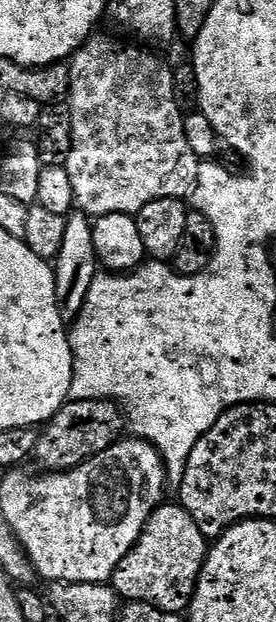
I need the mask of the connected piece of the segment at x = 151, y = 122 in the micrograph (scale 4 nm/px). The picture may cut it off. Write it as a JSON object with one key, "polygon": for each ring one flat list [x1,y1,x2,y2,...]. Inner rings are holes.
{"polygon":[[91,35,68,61,72,75,68,98,72,151,64,172,78,204,75,206,97,219,117,213,136,215,156,199,189,198,198,186,200,159,196,151,188,147,188,135,184,135,186,118,174,94,173,71,149,48,127,43,113,35,98,36]]}

